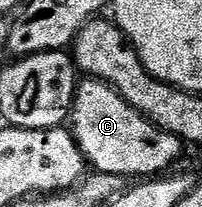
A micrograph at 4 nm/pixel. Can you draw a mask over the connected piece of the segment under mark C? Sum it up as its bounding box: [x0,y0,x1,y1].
[72,77,184,177]

